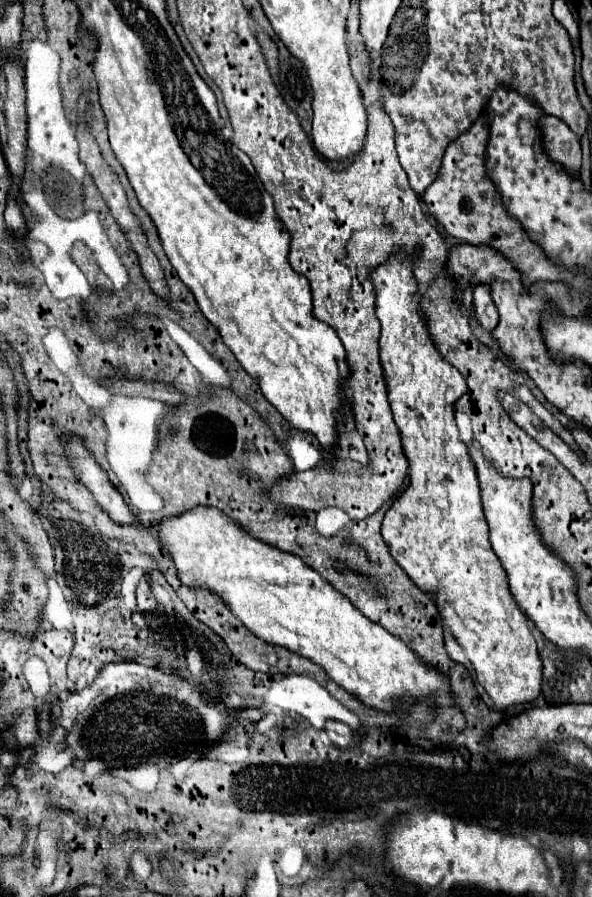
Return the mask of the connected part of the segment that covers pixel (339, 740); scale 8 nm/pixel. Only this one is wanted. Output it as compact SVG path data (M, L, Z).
M326 721L324 725L324 731L326 735L330 735L330 741L336 745L336 747L350 747L352 743L352 729L340 721Z

